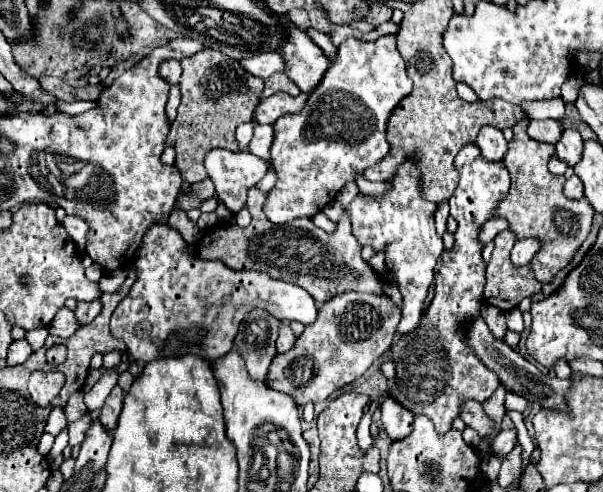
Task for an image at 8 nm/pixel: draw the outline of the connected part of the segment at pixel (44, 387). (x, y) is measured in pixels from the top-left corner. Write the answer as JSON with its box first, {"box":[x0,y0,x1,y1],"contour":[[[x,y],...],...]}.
{"box":[27,371,64,407],"contour":[[[34,371],[29,377],[27,388],[34,403],[46,407],[60,393],[62,385],[64,385],[64,375],[60,371],[50,371],[50,373]]]}

